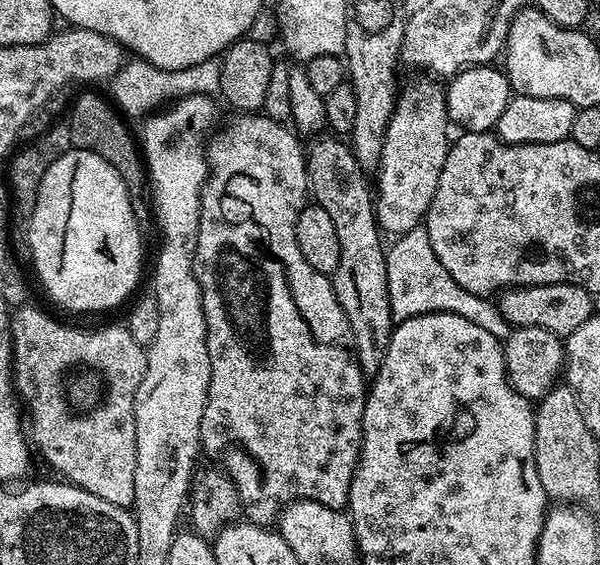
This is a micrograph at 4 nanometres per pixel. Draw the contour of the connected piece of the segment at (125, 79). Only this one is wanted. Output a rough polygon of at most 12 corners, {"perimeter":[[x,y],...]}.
{"perimeter":[[219,58],[175,70],[143,59],[111,79],[112,101],[143,118],[189,95],[216,95]]}

